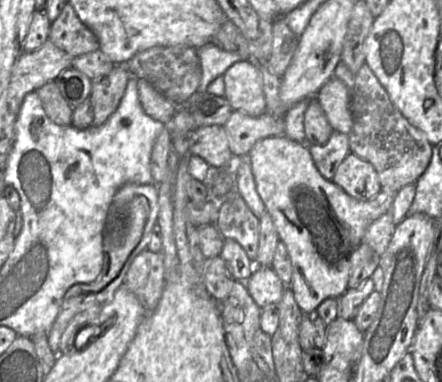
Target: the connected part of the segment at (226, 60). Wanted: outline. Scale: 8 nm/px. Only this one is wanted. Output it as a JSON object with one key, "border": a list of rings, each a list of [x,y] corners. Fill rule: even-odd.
{"border":[[[213,43],[196,49],[202,68],[202,78],[197,91],[201,92],[206,91],[207,86],[218,76],[223,76],[230,66],[242,60],[237,51],[225,51]]]}

